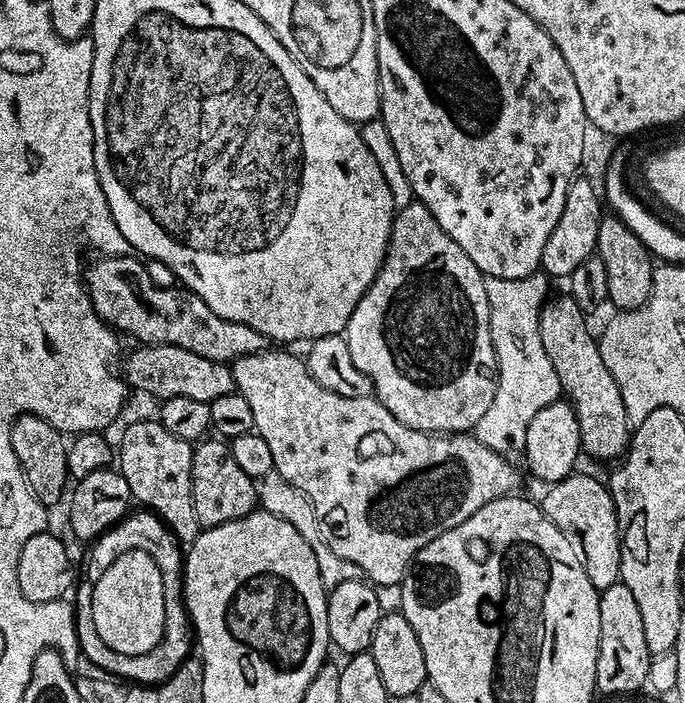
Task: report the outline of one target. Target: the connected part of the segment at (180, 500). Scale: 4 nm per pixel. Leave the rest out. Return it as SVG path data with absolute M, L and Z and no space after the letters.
M156 418L134 421L125 430L124 441L118 444L118 470L126 478L126 486L130 486L133 501L155 512L184 546L191 546L202 531L198 514L194 514L192 450L189 441L170 434Z

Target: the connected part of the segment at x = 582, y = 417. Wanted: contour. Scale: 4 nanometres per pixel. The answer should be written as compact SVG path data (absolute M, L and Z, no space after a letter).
M571 294L553 295L540 311L538 334L540 351L552 363L552 372L564 387L566 397L578 418L580 446L585 457L616 462L628 451L630 425L622 390L614 382L614 374L606 370L597 337L588 329L586 313Z

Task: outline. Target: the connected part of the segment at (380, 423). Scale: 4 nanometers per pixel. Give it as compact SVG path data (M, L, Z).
M265 350L246 354L242 358L233 360L230 367L236 383L236 391L242 398L246 398L246 402L250 402L250 410L254 413L254 431L262 438L266 438L266 443L270 445L270 455L274 458L274 471L282 474L282 478L286 478L290 486L302 490L306 498L310 498L314 506L314 514L320 523L320 532L330 546L330 550L334 550L338 558L346 558L346 562L354 562L354 566L358 566L361 573L373 585L399 585L407 576L408 569L411 568L418 550L422 550L422 546L434 542L438 534L446 534L446 530L454 530L454 526L466 522L470 514L478 514L478 510L486 506L486 502L494 502L503 496L511 496L519 489L516 487L520 484L520 472L512 465L513 461L507 456L500 456L494 450L490 450L490 446L482 446L482 442L478 442L475 435L433 434L410 430L410 426L402 426L402 422L398 422L398 418L394 418L394 414L390 414L390 410L386 410L386 406L382 406L375 395L342 398L334 394L334 390L326 390L326 386L318 386L318 382L314 382L314 378L308 373L307 363L301 357L299 360L298 357L291 356L288 352Z

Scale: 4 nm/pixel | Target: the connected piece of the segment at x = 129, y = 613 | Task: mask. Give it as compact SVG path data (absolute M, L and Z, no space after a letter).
M132 548L126 554L118 554L106 570L91 585L92 617L98 629L98 638L110 646L119 656L141 656L158 642L164 633L166 602L160 565L142 550Z

